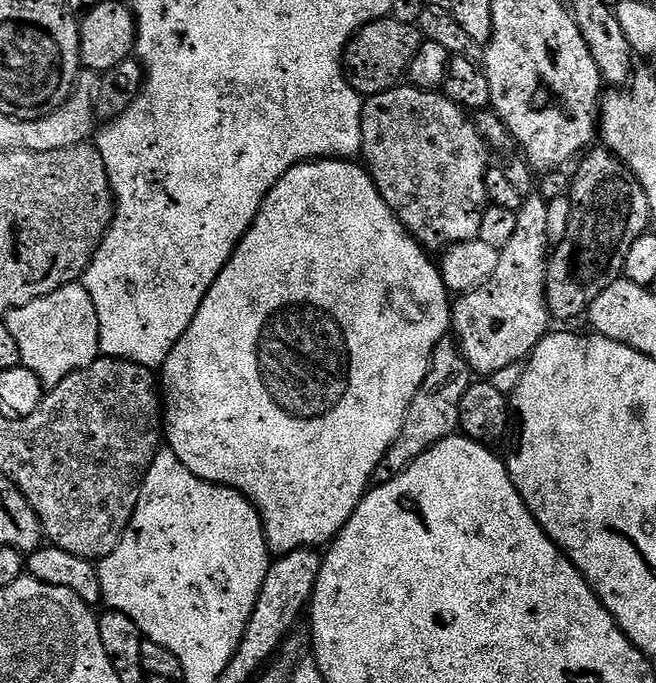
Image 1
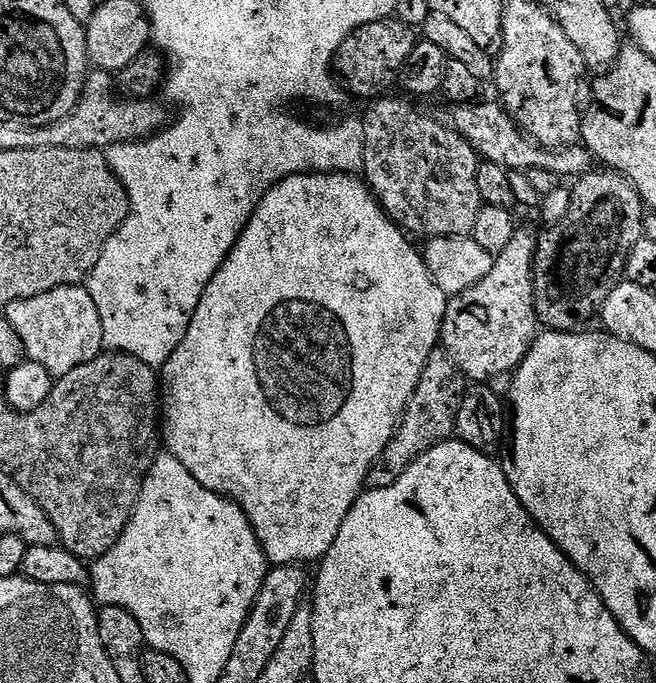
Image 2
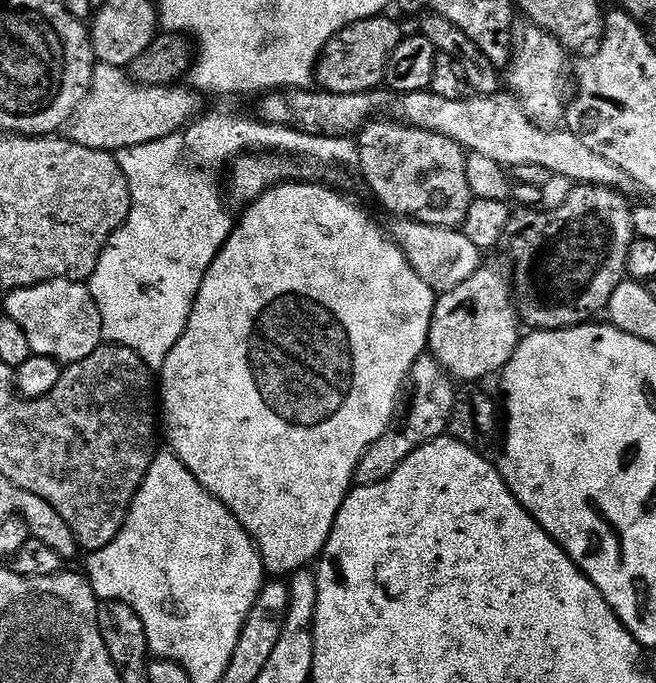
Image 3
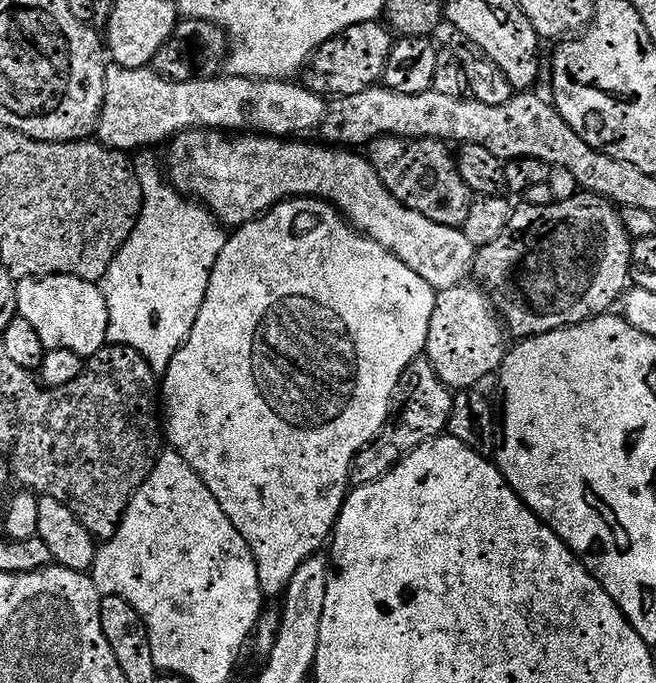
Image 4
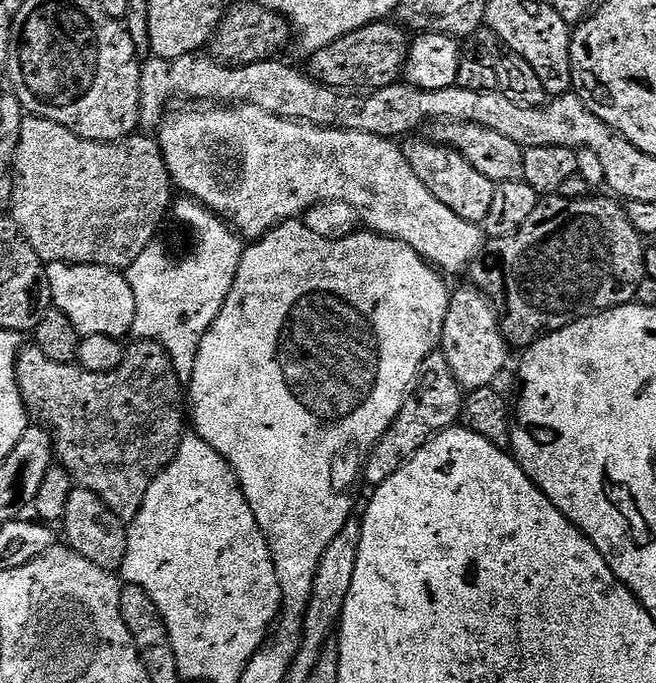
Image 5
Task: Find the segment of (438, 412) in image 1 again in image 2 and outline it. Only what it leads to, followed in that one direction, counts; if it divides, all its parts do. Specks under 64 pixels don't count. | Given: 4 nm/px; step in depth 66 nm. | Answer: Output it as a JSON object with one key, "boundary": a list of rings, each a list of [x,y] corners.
{"boundary":[[[443,350],[432,352],[414,394],[408,399],[408,406],[404,409],[396,433],[392,435],[392,441],[385,446],[379,461],[368,471],[366,484],[369,489],[390,486],[423,452],[430,450],[435,444],[441,444],[455,433],[458,401],[462,396],[460,383],[462,377],[451,358]]]}

